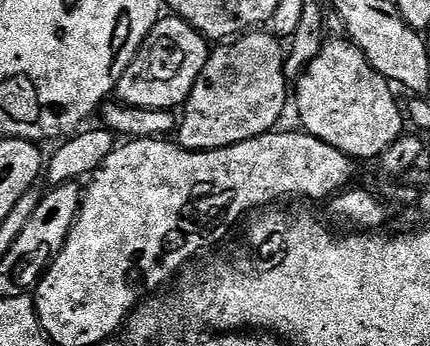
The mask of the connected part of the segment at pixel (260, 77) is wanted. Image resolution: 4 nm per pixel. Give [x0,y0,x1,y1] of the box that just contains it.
[175,29,289,151]

